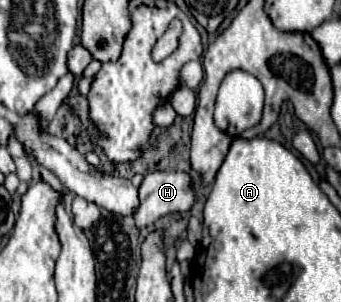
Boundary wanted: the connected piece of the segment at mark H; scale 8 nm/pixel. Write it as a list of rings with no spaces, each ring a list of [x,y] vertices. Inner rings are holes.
[[[185,171],[147,173],[139,187],[141,205],[135,211],[137,227],[147,227],[169,213],[191,211],[195,203],[193,179]]]

